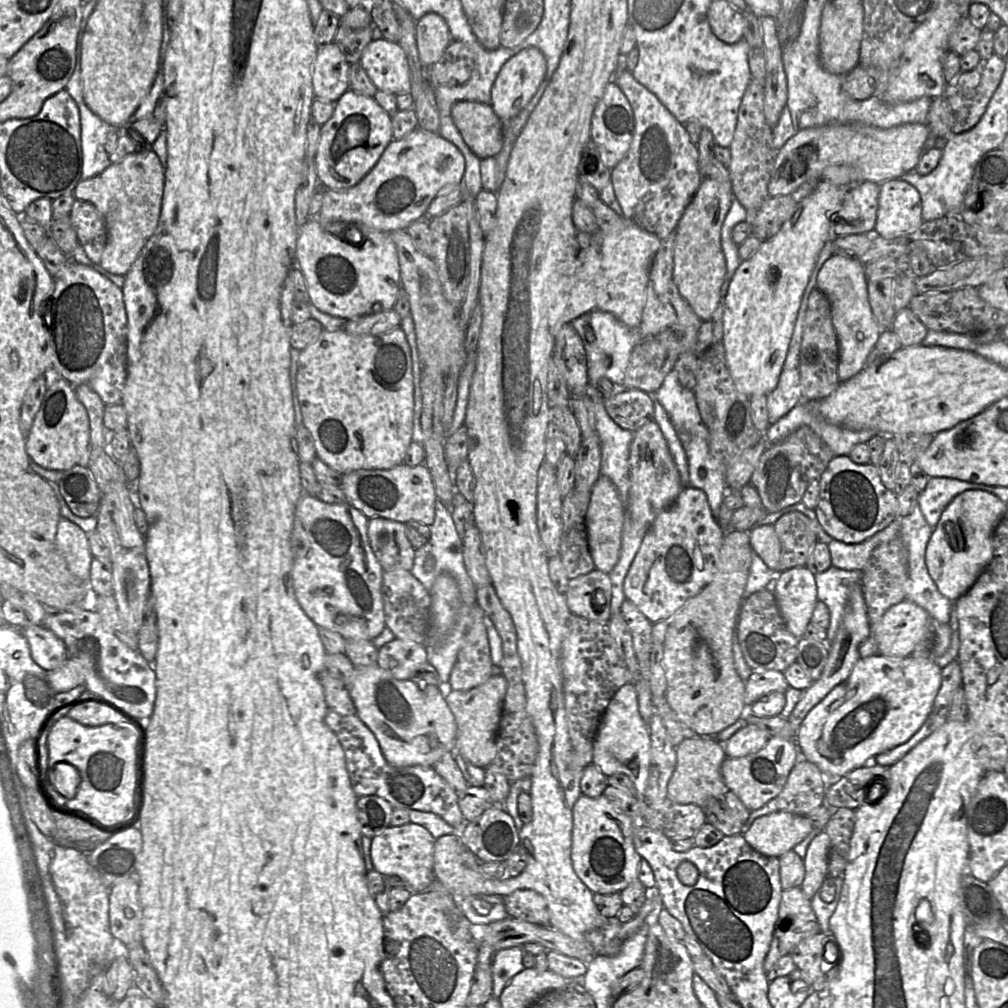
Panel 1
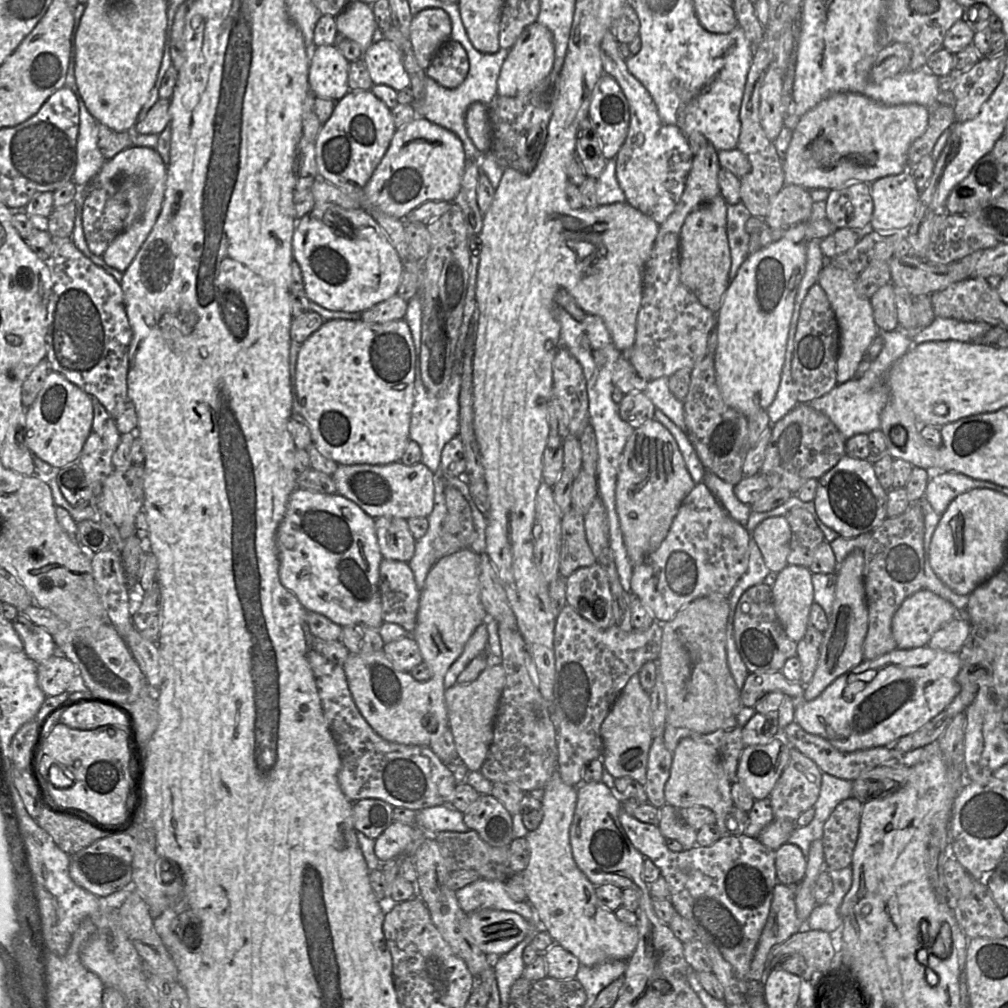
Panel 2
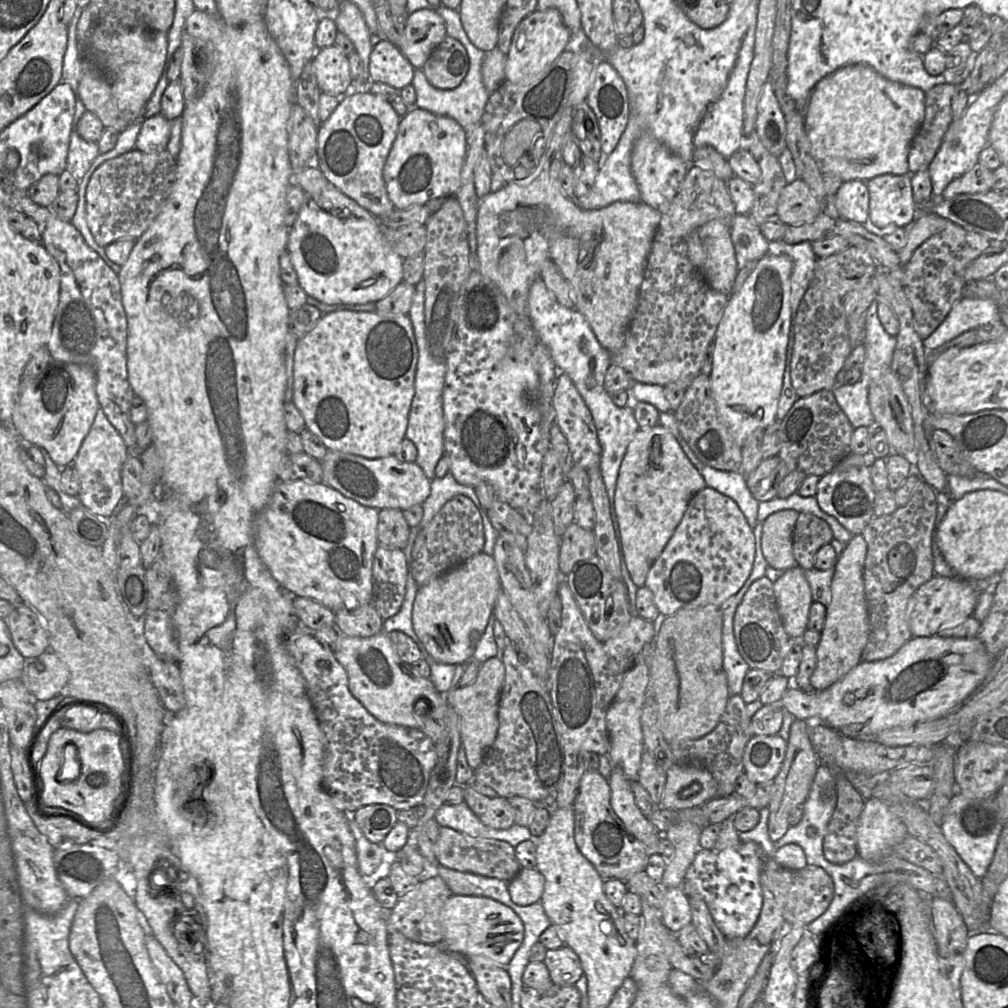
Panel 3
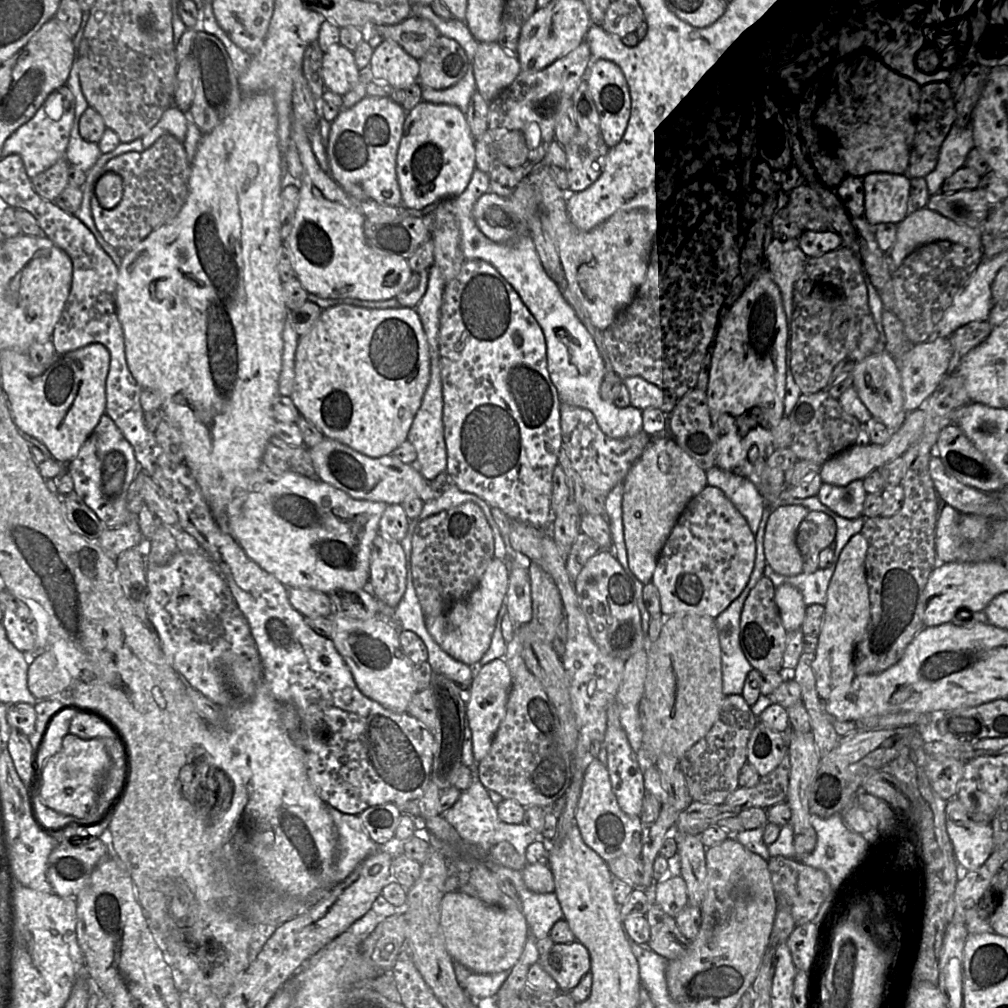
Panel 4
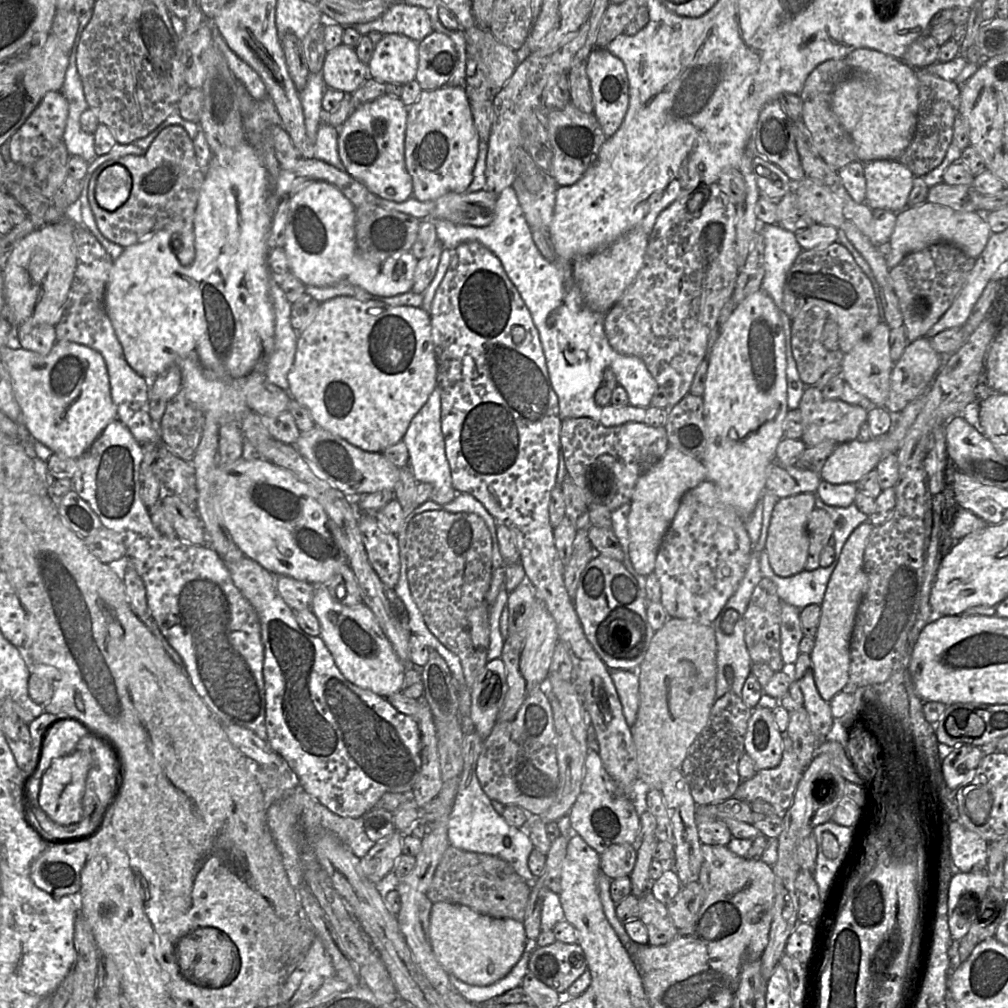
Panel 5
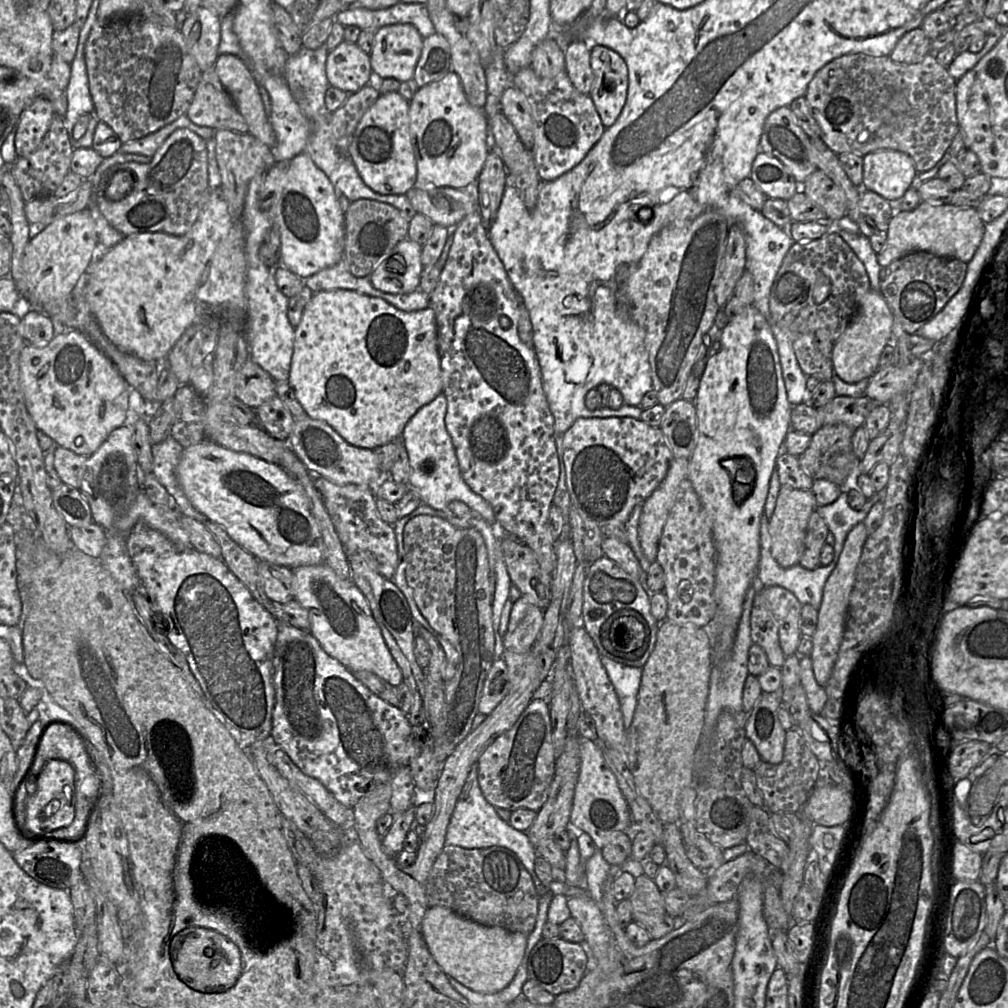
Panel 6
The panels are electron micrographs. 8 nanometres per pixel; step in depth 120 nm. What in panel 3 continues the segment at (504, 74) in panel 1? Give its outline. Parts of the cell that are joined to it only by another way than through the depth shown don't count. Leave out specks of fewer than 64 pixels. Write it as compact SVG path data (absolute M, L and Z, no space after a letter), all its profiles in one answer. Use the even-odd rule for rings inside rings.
M555 8L535 10L515 29L510 50L506 55L505 81L519 83L541 73L570 47L573 47L573 40L560 12Z

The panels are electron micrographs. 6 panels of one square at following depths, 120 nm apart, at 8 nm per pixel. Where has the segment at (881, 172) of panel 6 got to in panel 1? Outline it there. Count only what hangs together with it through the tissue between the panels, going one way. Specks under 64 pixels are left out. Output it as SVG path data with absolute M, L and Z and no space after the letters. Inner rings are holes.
M901 179L880 184L875 235L900 237L917 230L923 221L920 194L914 186Z

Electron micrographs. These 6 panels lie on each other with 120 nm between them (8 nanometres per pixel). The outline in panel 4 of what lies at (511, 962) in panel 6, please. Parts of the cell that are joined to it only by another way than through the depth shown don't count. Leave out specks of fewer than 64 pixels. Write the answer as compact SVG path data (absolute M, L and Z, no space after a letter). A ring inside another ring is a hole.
M461 892L443 895L440 926L452 960L478 974L510 971L519 960L528 938L528 924L520 909L486 904Z

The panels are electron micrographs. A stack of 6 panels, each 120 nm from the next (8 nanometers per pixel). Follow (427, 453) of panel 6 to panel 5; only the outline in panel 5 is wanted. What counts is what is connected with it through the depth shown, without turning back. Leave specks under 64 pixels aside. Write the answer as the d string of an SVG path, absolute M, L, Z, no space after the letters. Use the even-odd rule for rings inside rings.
M438 385L429 395L427 402L413 417L403 437L410 460L409 466L418 483L430 483L436 492L453 489L451 471L445 451L445 441L441 429L441 395Z

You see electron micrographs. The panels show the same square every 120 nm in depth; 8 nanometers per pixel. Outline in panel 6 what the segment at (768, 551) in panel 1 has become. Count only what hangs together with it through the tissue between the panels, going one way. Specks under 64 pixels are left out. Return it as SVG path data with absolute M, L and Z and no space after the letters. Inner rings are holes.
M781 485L775 510L769 521L769 535L771 537L771 554L782 568L799 564L805 549L808 521L817 506L812 490L800 490Z

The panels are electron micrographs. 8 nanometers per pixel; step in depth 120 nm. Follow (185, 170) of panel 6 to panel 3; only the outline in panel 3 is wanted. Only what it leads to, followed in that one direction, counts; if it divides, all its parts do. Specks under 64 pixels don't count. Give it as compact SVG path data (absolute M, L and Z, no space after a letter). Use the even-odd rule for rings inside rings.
M138 149L100 165L86 190L88 227L99 246L120 239L138 240L152 224L169 197L177 171L177 159L167 149L151 153Z

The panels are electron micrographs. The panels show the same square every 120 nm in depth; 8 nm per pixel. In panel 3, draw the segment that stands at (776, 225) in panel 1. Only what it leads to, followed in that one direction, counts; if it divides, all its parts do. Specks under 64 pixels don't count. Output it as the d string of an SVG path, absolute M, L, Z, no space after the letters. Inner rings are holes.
M797 179L782 190L776 214L786 225L812 222L820 213L820 203L804 181Z

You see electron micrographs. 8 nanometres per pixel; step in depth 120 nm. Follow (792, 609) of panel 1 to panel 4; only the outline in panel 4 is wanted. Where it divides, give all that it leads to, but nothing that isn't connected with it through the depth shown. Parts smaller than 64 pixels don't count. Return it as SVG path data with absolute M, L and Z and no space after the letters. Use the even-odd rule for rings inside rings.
M783 583L775 589L775 602L785 630L793 632L801 629L807 608L801 592L795 586Z

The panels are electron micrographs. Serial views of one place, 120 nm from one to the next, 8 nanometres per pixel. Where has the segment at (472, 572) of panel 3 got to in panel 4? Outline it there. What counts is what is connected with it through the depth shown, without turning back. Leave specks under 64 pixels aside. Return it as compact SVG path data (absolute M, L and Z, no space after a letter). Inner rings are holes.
M493 558L483 573L477 587L464 600L454 603L448 610L437 616L425 616L429 634L451 657L474 666L489 648L501 605L505 602L509 584L507 560Z

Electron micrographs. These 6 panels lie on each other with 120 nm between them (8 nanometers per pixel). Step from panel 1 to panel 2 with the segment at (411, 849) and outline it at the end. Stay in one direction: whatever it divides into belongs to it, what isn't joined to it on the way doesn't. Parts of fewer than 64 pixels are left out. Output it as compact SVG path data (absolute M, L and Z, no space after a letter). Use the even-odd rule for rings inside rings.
M393 821L375 840L374 852L377 858L386 863L402 855L413 840L416 824Z

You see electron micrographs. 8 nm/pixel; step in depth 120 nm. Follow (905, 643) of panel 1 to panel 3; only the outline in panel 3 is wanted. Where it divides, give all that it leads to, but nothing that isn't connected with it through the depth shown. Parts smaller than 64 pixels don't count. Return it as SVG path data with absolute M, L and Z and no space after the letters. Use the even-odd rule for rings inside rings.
M934 574L917 589L908 602L907 621L912 636L930 637L962 624L974 613L980 593L963 578L951 579Z

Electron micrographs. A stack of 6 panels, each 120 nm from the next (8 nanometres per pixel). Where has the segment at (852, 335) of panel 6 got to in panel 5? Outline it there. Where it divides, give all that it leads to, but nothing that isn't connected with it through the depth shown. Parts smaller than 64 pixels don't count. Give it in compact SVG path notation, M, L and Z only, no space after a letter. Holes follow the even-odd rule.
M881 321L870 334L845 353L841 361L842 377L852 389L868 398L875 406L884 406L890 389L894 362L890 357L889 326Z

